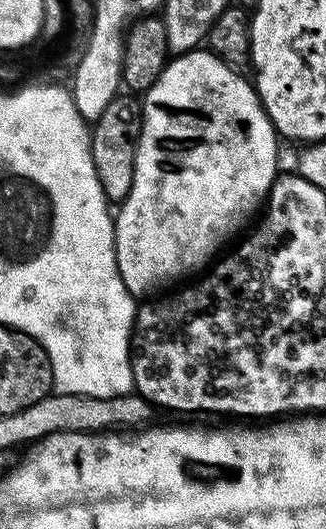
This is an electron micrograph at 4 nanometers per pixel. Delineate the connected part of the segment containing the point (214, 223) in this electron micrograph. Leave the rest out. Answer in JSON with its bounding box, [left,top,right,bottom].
[114,48,279,296]

